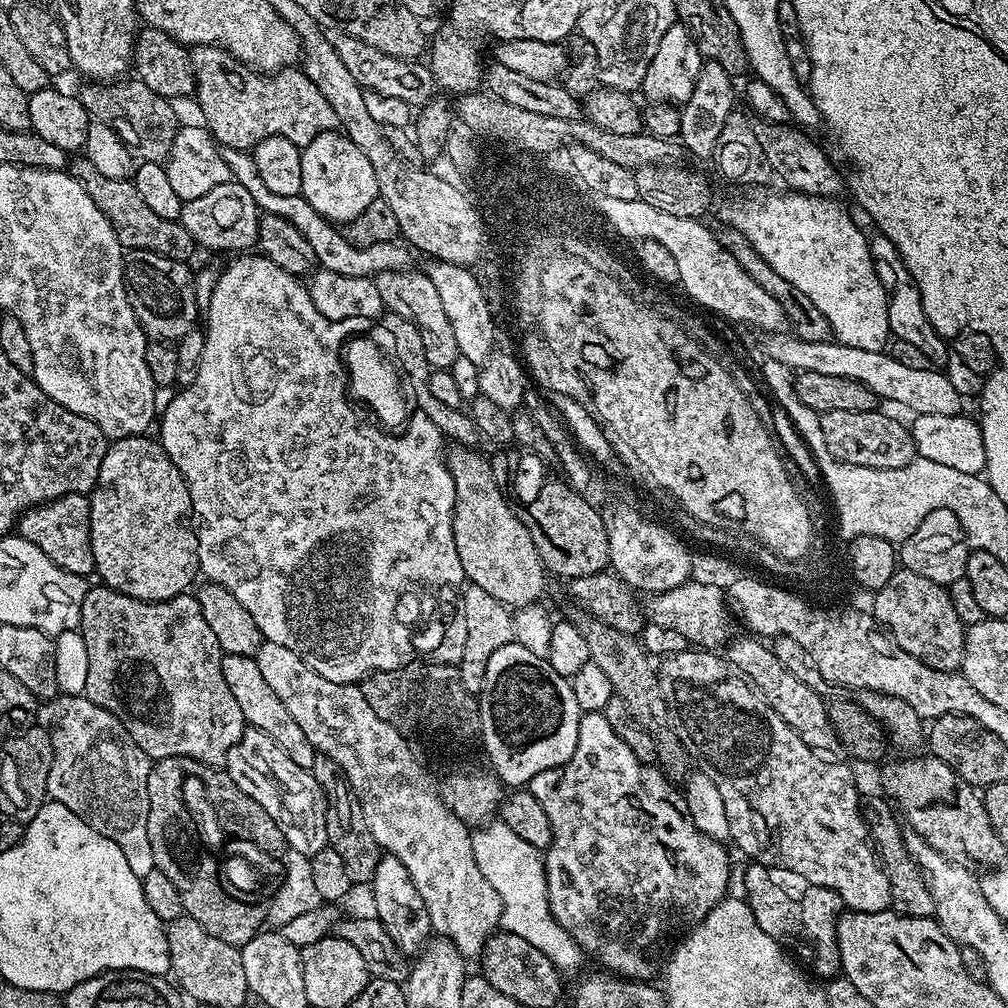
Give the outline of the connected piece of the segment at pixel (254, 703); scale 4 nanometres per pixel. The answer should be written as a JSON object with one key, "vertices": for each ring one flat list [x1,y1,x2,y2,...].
{"vertices":[[242,654,222,655,222,678,226,678,226,686,230,686,230,694,234,694,234,699,238,702,238,707,242,709,245,725,262,730,298,762,298,766,311,769,317,758,317,750,306,738,306,733,298,722,294,722,290,710,286,710,286,702,270,690,270,685,266,683,266,678,262,678,262,670,258,670,258,662,251,656]]}

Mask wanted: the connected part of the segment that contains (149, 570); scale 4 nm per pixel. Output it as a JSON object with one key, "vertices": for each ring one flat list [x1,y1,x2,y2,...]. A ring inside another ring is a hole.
{"vertices":[[148,434,127,436,109,443,106,458,102,458,102,470,98,470,98,482,90,493,90,542,96,563,94,572,104,579,103,587,118,590,130,598,162,602,185,595,197,583,200,563,198,542,190,523,192,503,188,483,159,439,150,437]]}

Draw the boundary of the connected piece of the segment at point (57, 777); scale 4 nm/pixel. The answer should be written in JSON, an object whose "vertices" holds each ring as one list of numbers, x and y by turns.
{"vertices":[[61,695,55,701,54,707,56,709,52,712,52,724,50,723,54,758,48,779,49,797,66,806,66,810,74,810,74,814,78,814,82,822,98,830,98,834,110,838,110,842,114,842,118,850,126,854,130,870,134,870,136,876,143,878,150,874,150,870,156,868,154,850,150,850,150,834,146,834,146,818,150,806,146,782,153,761,136,745,128,732,127,723,121,717,88,700,87,696]]}

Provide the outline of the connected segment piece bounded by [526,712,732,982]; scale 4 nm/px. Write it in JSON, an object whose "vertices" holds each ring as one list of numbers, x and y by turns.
{"vertices":[[585,712,581,715,580,725,578,726,578,746,574,750,574,758,570,758,570,762,566,762,562,766,557,768,551,768,550,770,542,770,542,774,538,774,533,780,527,784,527,791,534,794,534,798,538,798,538,803,542,805,542,810,546,810,546,818,550,818,550,830,552,831,552,844,543,853,544,858,544,873,546,874,546,886,548,887,548,901,550,902,550,910,552,911,552,917,557,920,562,926,562,930,566,930,566,934,570,934,570,938,574,938,574,942,580,947,581,952,587,954,589,957,592,956,597,960,598,963,602,964,603,969,609,970,614,973,617,977,627,978,632,982,648,982,653,978,652,975,657,975,658,964,652,961,652,948,656,948,660,944,660,939,667,934,671,928,680,928,683,924,687,926,695,926,700,923,702,918,706,918,706,914,710,914,710,910,714,910,714,906,719,900,725,899,729,895,728,892,728,879,732,876,732,868,728,865,728,852,724,849,725,845,721,841,715,840,712,837,708,837,706,834,700,832,698,827,695,826,694,822,688,816,685,811,684,798,681,789,677,787,673,781,669,780,663,772,660,771,656,764,643,764,642,761,634,754,634,750,630,750,630,746,626,746,623,735,618,731,615,732,612,729,612,724,607,720,607,715,604,712]]}

